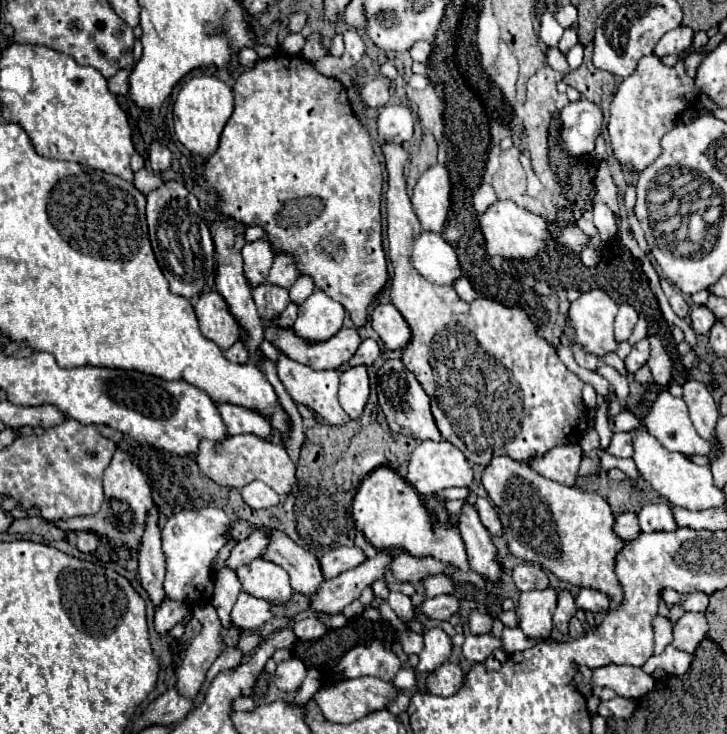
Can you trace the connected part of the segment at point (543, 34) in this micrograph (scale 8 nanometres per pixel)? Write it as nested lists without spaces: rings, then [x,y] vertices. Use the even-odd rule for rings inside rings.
[[[550,3],[546,7],[546,11],[542,13],[540,17],[540,39],[548,45],[548,47],[556,47],[562,33],[564,33],[564,27],[556,21],[556,11],[560,9],[560,3]]]

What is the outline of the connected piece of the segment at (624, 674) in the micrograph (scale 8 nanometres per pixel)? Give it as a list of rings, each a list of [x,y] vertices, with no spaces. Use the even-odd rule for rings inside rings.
[[[606,665],[592,671],[590,685],[608,687],[614,689],[618,695],[640,699],[654,687],[654,679],[634,665]]]

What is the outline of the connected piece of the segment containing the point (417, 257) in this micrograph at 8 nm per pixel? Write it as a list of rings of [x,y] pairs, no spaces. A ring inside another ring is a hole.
[[[422,231],[414,241],[412,263],[422,277],[438,285],[452,285],[462,275],[456,251],[440,233]]]

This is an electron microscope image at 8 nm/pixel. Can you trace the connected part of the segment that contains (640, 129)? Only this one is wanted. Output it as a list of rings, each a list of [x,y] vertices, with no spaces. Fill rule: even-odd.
[[[646,55],[640,59],[634,73],[624,79],[610,105],[608,131],[614,147],[614,155],[622,165],[628,165],[634,173],[640,173],[660,155],[660,139],[668,133],[680,119],[680,111],[694,105],[700,91],[694,79],[686,75],[684,61],[680,59],[674,67],[660,63],[656,55]]]

